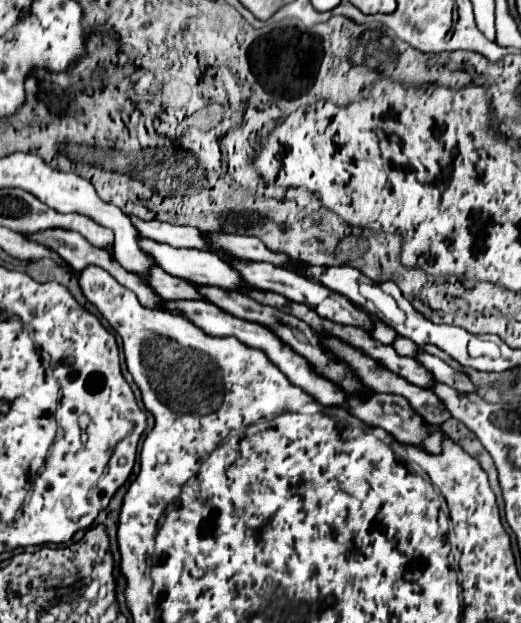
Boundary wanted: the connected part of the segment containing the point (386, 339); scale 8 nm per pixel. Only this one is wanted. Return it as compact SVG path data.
M376 321L376 329L372 329L370 335L384 345L392 345L392 341L396 339L396 333L392 333L392 329L388 329L388 325L384 325L382 321Z

